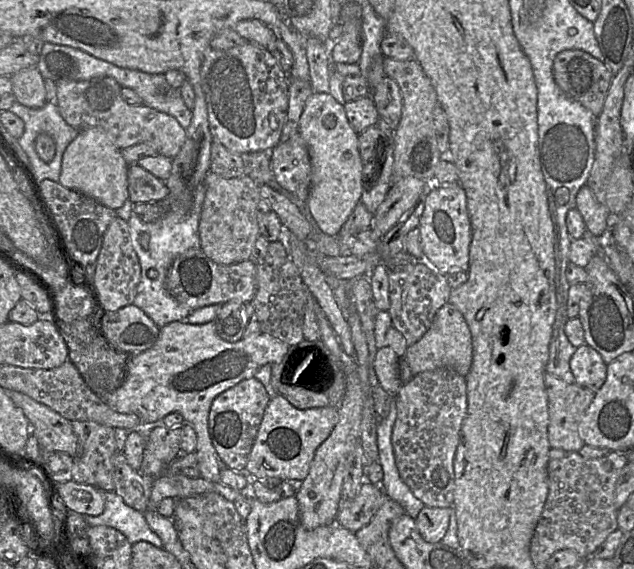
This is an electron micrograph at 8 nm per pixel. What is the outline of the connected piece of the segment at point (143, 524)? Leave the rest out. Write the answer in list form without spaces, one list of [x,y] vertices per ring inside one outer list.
[[[105,491],[104,497],[105,506],[101,514],[84,516],[88,526],[112,527],[120,531],[131,545],[143,540],[164,547],[160,537],[149,527],[143,512],[127,505],[114,491]]]

